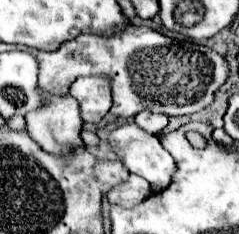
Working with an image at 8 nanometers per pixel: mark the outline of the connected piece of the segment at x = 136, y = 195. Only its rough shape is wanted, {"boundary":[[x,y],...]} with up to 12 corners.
{"boundary":[[130,179],[106,197],[110,205],[134,207],[152,195],[150,185]]}

